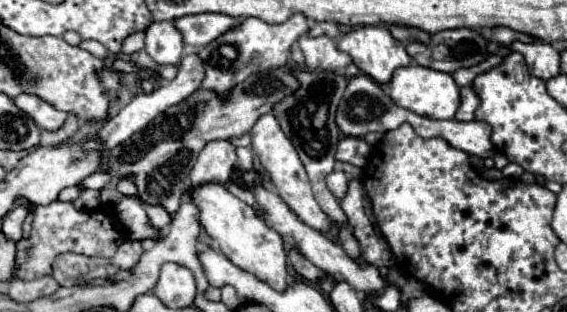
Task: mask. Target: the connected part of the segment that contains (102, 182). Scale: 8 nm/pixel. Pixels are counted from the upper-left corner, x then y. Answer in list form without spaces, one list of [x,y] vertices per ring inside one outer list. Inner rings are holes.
[[[99,169],[97,173],[91,173],[89,177],[85,177],[79,185],[85,187],[85,189],[95,189],[95,191],[99,191],[99,189],[103,189],[107,183],[109,183],[109,175]]]

